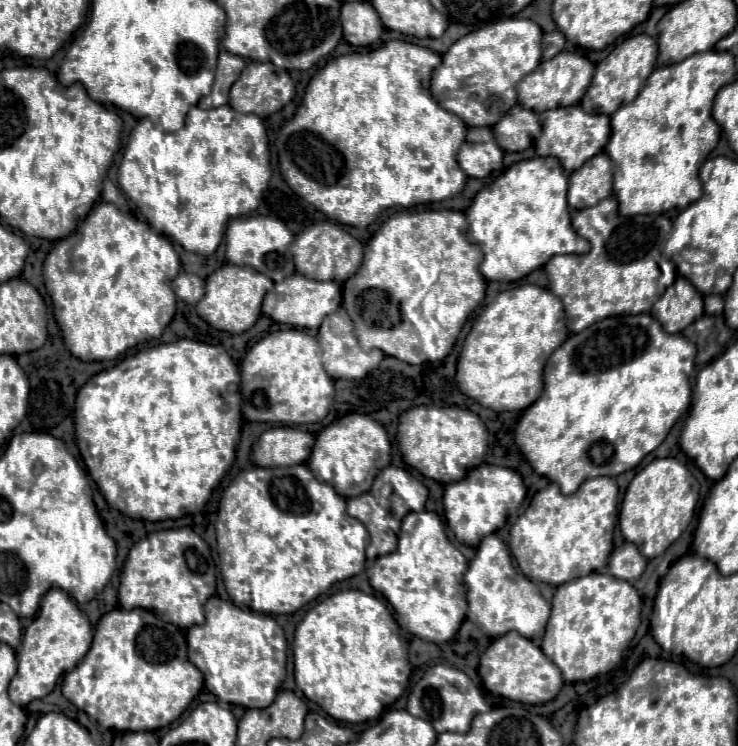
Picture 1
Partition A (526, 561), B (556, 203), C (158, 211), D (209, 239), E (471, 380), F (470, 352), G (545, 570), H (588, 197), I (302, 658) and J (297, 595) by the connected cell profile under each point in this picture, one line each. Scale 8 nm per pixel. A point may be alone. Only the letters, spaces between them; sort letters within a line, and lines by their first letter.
A G
B
C D
E F
H
I
J

